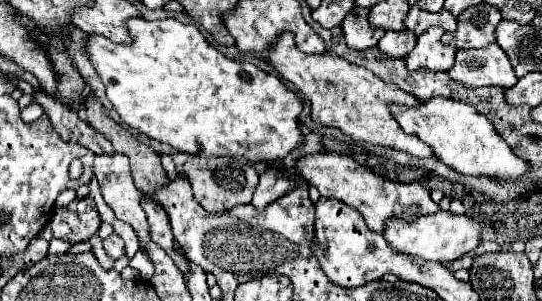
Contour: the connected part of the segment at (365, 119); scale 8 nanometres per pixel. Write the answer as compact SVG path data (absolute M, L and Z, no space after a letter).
M282 33L274 47L270 49L270 63L272 67L288 81L294 83L294 89L310 101L310 117L316 125L324 127L338 127L342 133L350 135L352 139L366 141L372 145L382 145L398 151L406 151L412 157L428 159L434 157L434 151L426 143L422 143L416 135L408 135L402 131L398 121L394 119L388 105L402 105L402 107L416 107L420 99L410 93L402 93L394 83L386 83L378 79L364 67L352 65L346 59L340 59L334 53L324 55L306 55L296 49L292 33Z

